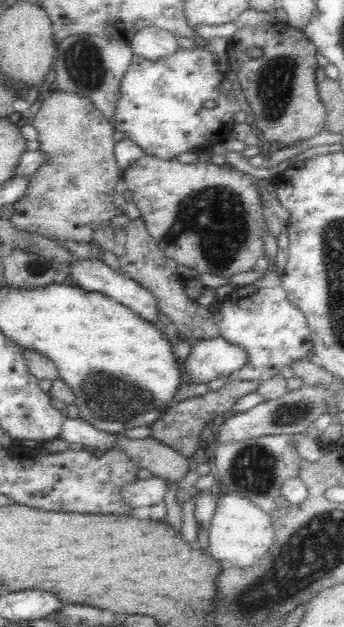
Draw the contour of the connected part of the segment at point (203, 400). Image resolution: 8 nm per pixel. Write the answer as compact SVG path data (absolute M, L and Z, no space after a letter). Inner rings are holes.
M234 380L234 382L228 382L220 390L206 390L204 393L199 393L193 398L188 398L176 405L174 404L156 422L150 424L150 436L170 446L170 448L174 448L174 450L178 451L187 459L193 460L196 450L199 449L200 433L205 427L204 425L211 422L212 418L223 415L226 411L231 411L234 404L237 404L240 398L258 391L260 384L261 382L258 380Z

